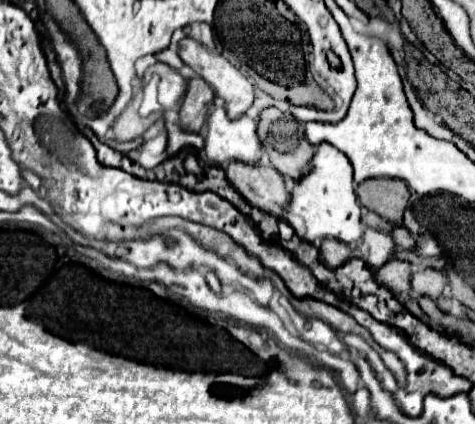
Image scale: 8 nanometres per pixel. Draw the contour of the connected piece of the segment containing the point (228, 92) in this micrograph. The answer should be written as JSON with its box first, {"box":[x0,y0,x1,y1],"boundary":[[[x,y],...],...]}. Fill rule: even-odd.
{"box":[179,37,253,119],"boundary":[[[185,37],[179,45],[179,55],[181,59],[185,61],[185,65],[189,65],[199,77],[203,77],[215,91],[217,97],[223,97],[225,99],[225,109],[227,109],[227,115],[231,119],[237,119],[239,115],[243,115],[251,105],[253,105],[253,85],[241,75],[239,69],[235,69],[225,57],[221,55],[213,55],[209,53],[199,41],[191,39],[191,37]]]}

